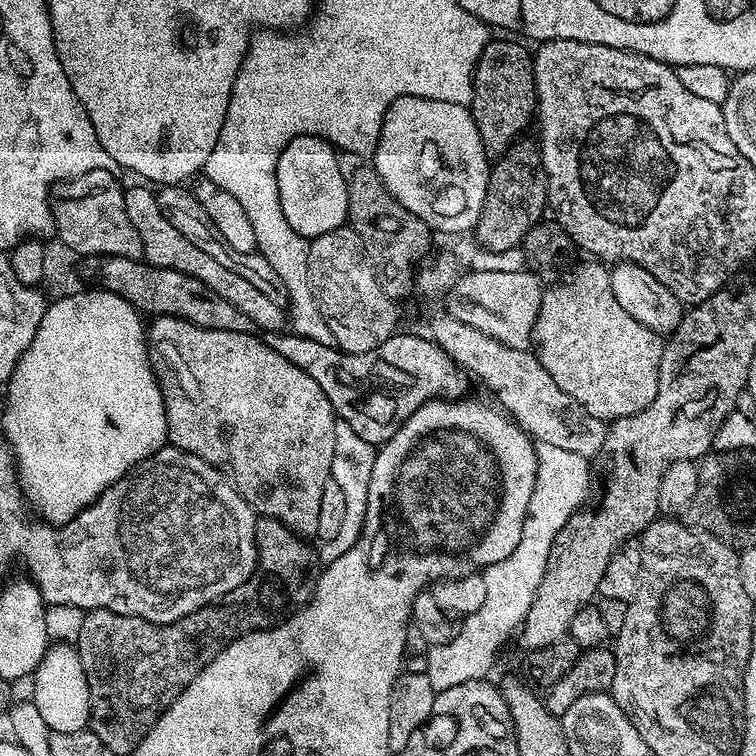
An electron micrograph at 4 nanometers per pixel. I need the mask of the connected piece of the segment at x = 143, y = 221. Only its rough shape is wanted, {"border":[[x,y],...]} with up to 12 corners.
{"border":[[125,187],[143,259],[214,290],[261,333],[279,333],[285,309],[242,274],[178,234],[156,192]]}

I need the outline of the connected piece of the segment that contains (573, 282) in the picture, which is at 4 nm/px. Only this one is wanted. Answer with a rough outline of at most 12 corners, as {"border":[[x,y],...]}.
{"border":[[611,271],[544,288],[532,339],[550,378],[611,422],[658,394],[664,340]]}

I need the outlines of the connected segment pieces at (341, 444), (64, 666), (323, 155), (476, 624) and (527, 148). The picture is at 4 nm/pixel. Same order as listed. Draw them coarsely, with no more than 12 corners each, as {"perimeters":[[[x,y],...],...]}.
{"perimeters":[[[344,418],[334,426],[332,478],[342,527],[323,541],[326,566],[364,533],[377,449]],[[71,643],[49,646],[30,683],[50,732],[89,727],[92,699]],[[299,136],[276,167],[282,214],[311,238],[348,224],[337,149]],[[536,444],[518,546],[486,602],[427,649],[436,693],[485,679],[524,623],[558,530],[589,499],[589,457]],[[535,139],[488,169],[476,244],[521,247],[545,219],[548,175]]]}

